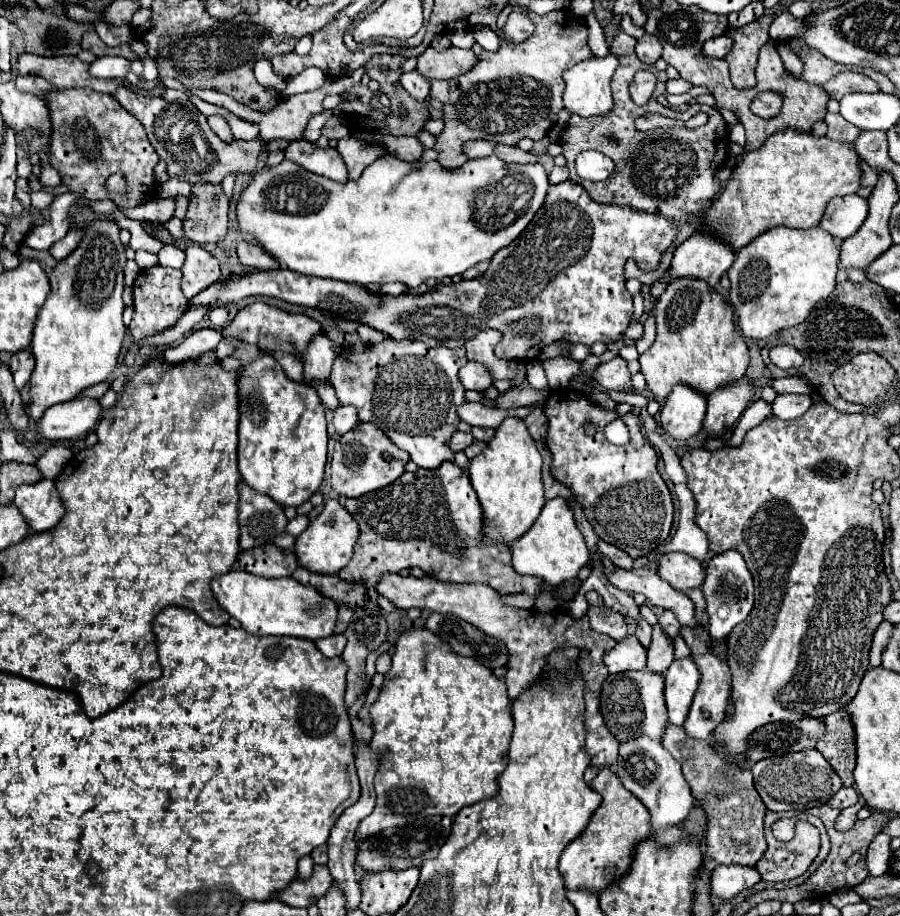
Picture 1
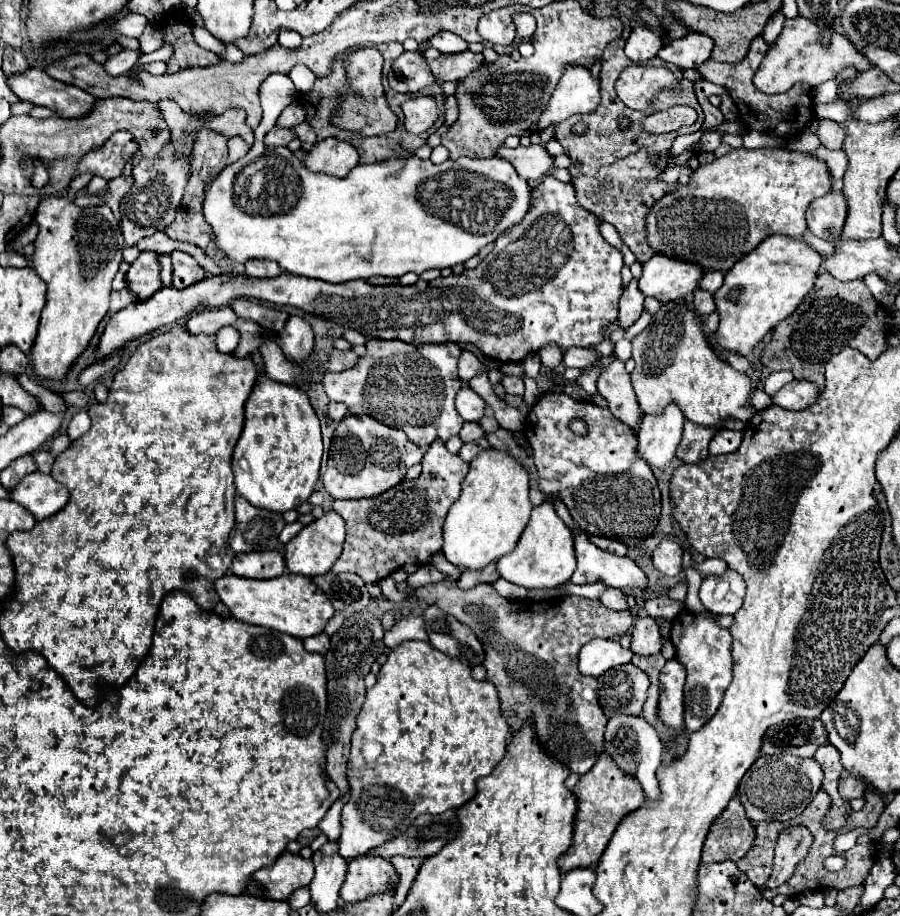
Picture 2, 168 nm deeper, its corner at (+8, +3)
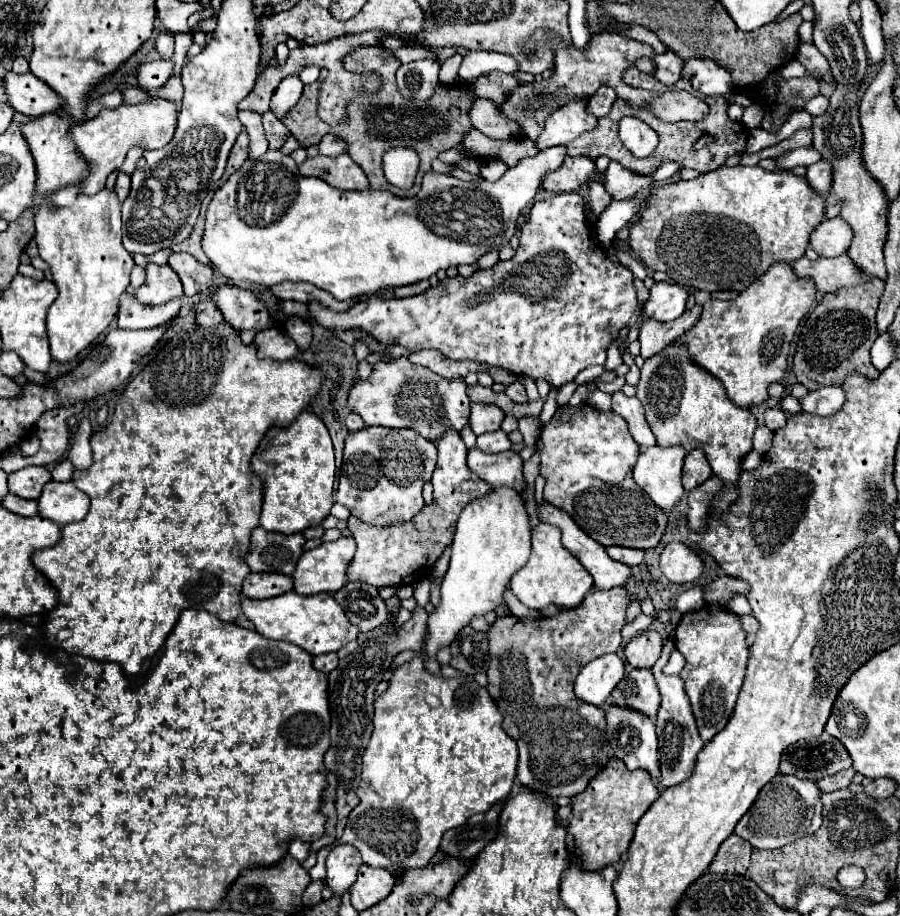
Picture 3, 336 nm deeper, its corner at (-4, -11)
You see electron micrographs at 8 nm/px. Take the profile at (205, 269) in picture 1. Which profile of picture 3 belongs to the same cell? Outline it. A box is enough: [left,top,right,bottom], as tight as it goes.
[168,254,212,296]

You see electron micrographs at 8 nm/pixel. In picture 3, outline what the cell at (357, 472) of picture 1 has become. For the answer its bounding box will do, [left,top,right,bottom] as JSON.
[336,426,436,526]

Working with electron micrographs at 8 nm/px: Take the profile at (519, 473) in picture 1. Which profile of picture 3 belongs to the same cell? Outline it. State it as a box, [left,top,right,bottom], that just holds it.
[424,488,530,658]

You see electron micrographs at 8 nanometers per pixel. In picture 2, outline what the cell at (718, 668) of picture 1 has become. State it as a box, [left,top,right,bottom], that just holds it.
[670,610,732,734]

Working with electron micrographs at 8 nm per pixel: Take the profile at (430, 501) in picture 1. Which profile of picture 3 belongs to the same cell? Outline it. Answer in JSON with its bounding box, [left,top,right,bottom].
[348,428,492,588]

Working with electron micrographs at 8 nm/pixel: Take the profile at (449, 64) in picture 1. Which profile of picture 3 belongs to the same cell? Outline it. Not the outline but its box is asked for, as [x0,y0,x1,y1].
[474,72,520,104]

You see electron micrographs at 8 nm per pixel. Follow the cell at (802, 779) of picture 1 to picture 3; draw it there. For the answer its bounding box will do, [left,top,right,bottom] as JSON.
[734,774,822,850]

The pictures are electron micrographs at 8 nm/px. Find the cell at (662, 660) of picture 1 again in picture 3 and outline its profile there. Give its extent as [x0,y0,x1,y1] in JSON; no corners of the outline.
[624,630,662,668]

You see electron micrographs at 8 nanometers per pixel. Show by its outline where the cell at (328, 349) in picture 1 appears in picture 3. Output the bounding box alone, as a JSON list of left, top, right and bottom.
[284,316,312,350]

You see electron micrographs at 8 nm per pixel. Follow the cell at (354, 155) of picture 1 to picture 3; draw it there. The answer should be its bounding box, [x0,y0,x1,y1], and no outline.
[298,154,368,190]

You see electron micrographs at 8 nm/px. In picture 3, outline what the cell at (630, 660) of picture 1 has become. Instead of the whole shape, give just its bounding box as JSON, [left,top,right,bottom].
[574,654,622,706]

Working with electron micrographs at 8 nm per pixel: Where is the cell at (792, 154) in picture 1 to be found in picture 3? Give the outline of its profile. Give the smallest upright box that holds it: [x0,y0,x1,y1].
[628,166,824,292]

